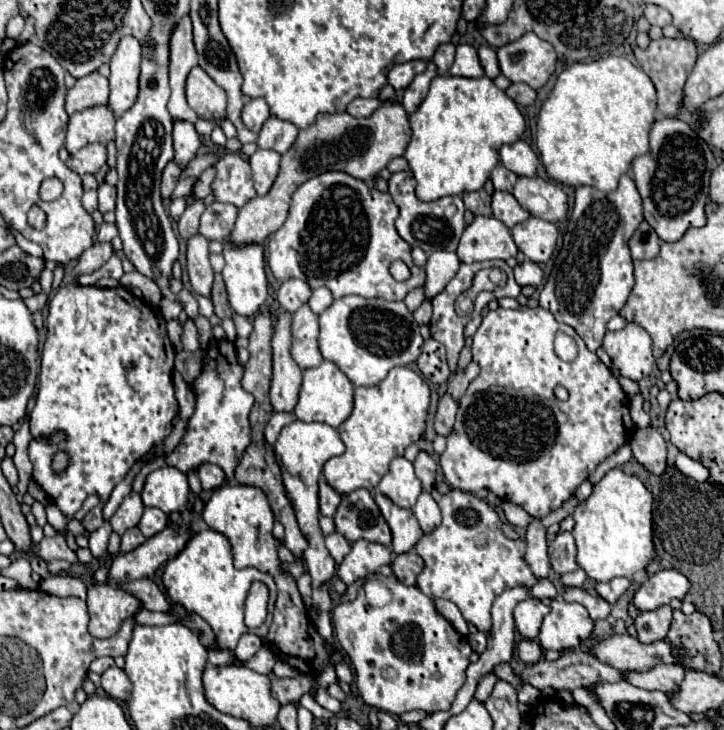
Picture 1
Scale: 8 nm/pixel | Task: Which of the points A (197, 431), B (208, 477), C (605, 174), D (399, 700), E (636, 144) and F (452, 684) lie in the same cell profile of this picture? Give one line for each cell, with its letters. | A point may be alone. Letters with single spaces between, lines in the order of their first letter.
A
B
C E
D F

